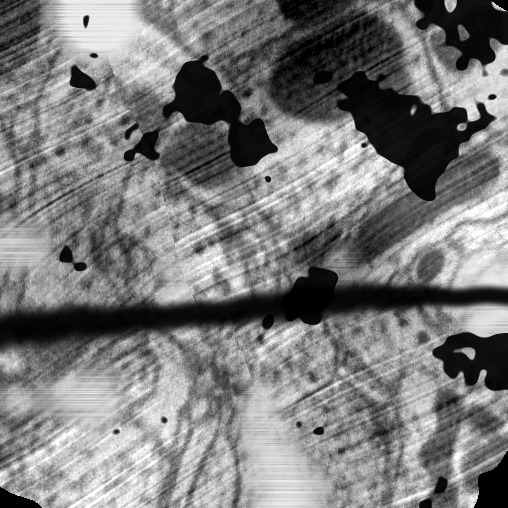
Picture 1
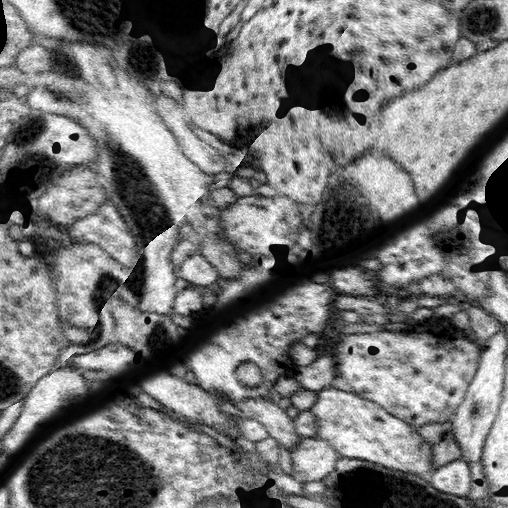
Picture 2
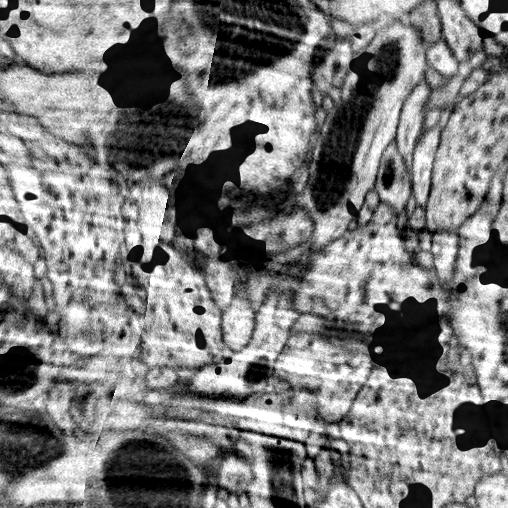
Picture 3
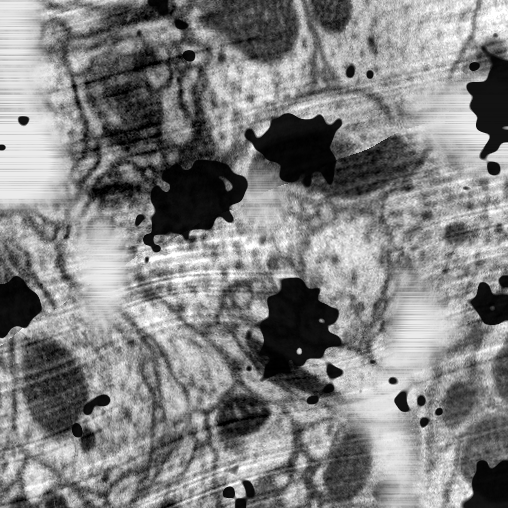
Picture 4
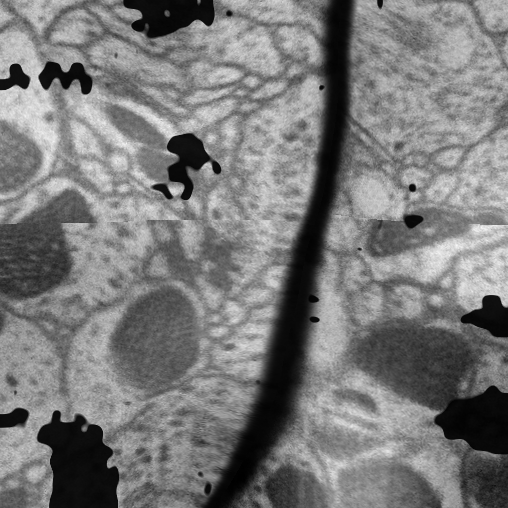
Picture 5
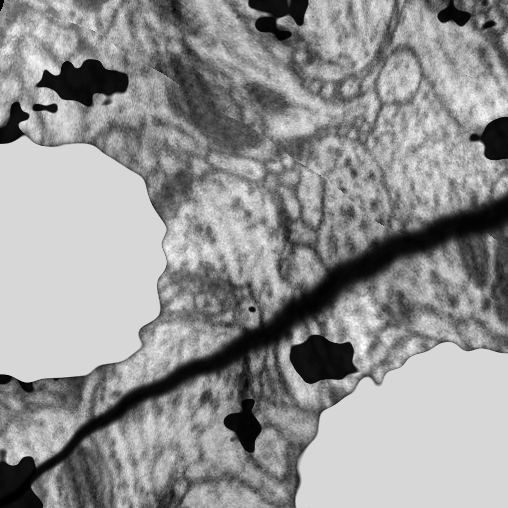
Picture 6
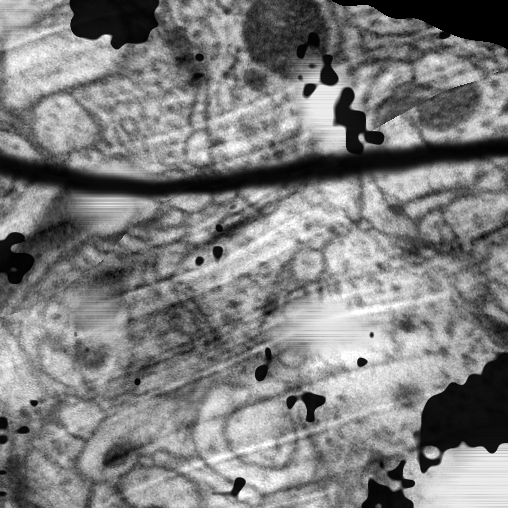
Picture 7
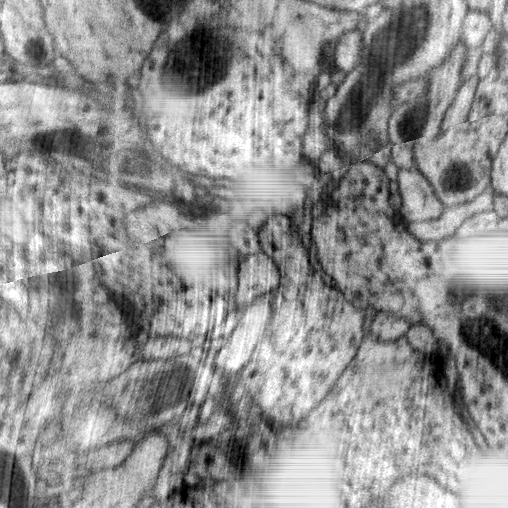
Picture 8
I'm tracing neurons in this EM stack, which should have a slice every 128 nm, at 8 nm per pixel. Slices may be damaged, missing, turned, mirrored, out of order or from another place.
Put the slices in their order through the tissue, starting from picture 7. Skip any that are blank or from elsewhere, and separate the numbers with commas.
7, 6, 8, 1, 3, 5, 4, 2

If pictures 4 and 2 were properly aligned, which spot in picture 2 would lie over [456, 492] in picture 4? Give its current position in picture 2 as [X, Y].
[51, 43]

